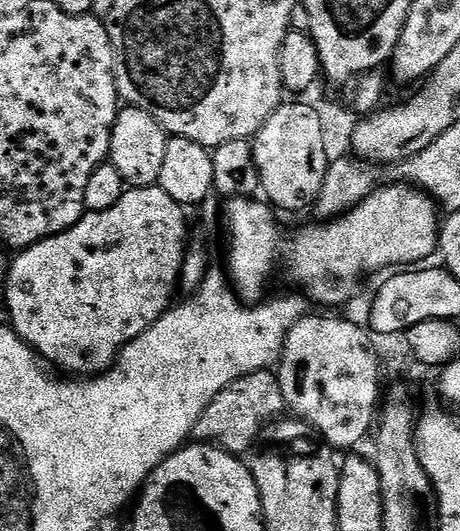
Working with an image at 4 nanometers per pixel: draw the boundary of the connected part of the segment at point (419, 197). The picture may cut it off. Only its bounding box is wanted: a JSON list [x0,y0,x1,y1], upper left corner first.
[222,182,442,310]

